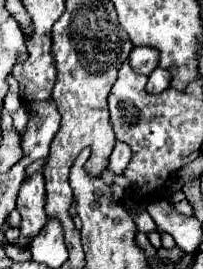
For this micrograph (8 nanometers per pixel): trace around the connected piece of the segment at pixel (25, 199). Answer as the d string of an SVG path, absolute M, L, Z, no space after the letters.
M38 172L32 178L28 178L18 192L16 208L22 216L22 222L20 222L20 234L22 236L34 238L40 234L40 230L46 224L44 204L46 204L44 178L42 178L42 172Z

